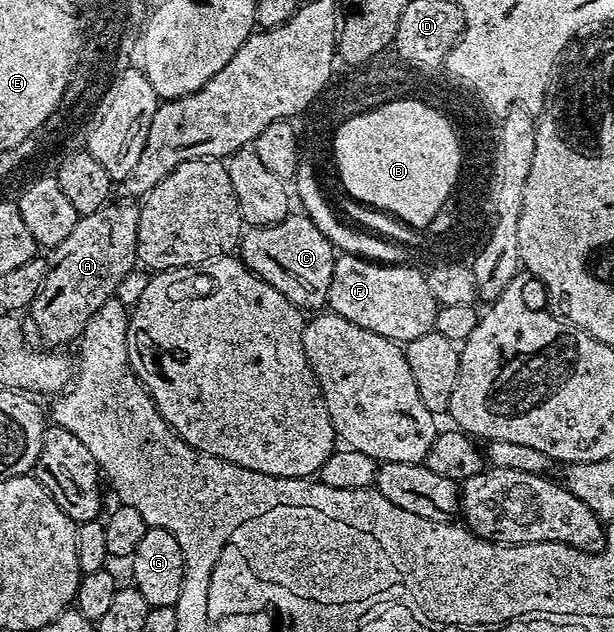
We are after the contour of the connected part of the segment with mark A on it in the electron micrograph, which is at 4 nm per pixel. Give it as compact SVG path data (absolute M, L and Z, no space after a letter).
M109 201L94 213L79 216L70 234L57 247L51 248L44 280L30 308L32 323L49 348L63 348L63 343L75 344L90 317L117 294L116 286L124 275L131 273L132 266L137 266L139 212L135 202Z

